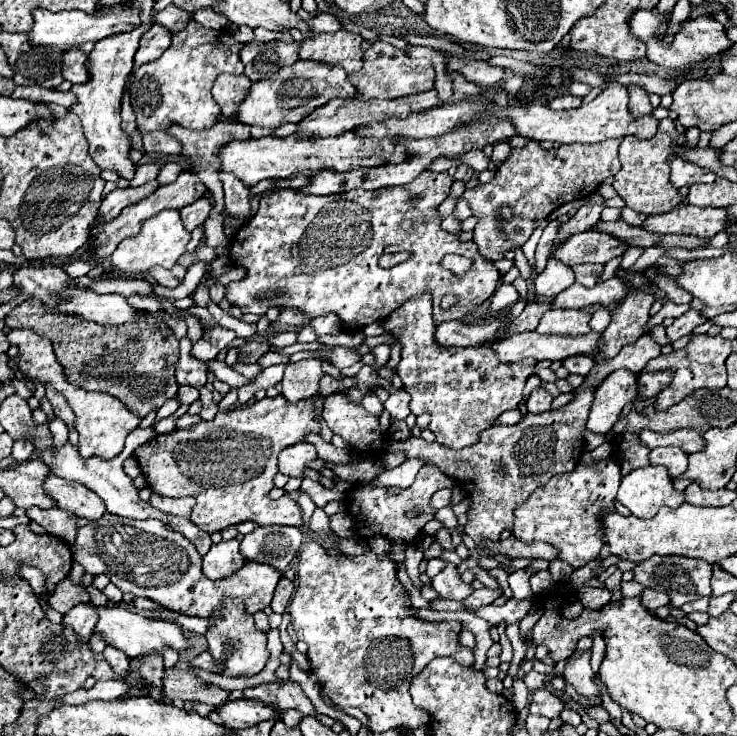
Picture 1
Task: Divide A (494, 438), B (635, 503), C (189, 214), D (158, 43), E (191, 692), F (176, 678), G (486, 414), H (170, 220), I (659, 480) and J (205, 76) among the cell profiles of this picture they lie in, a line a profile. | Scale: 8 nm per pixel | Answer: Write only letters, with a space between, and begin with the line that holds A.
A
B I
C
D
E F
G
H
J

